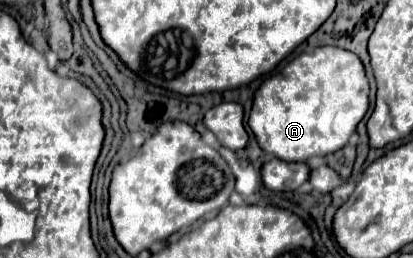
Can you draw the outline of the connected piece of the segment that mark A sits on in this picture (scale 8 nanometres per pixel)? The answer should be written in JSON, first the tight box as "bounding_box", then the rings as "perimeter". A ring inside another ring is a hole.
{"bounding_box":[249,47,369,163],"perimeter":[[[317,47],[309,53],[301,53],[289,61],[273,77],[265,79],[253,97],[253,109],[249,115],[249,127],[257,137],[259,147],[265,153],[275,155],[281,161],[303,163],[309,157],[325,157],[347,145],[349,137],[355,133],[357,123],[369,109],[369,81],[361,59],[339,47]]]}

